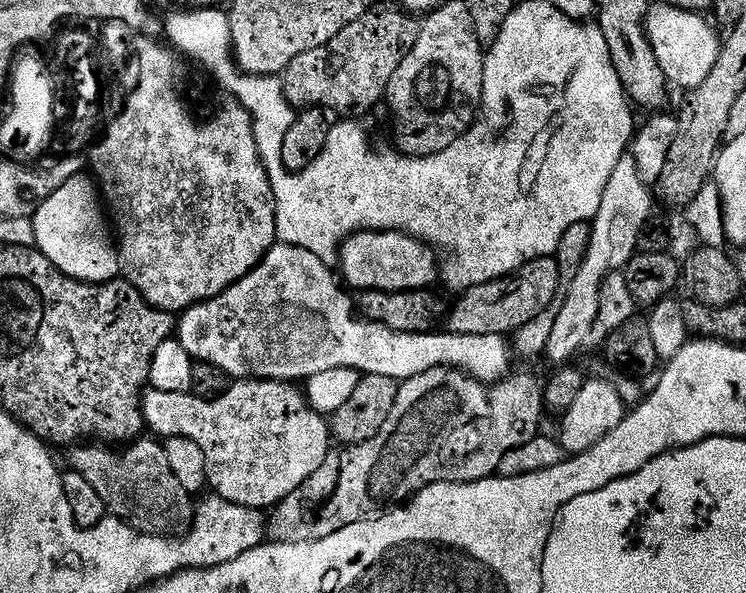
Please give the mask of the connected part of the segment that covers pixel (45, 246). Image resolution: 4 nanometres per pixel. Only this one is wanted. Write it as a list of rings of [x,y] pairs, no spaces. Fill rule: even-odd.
[[[83,174],[71,176],[37,206],[31,217],[34,238],[36,239],[34,247],[43,256],[50,258],[50,262],[62,274],[87,284],[104,284],[121,275],[120,254],[117,241],[114,239],[113,229],[110,227],[109,217],[106,215],[105,205],[102,203],[102,193],[97,181],[91,175],[88,176],[83,176]]]

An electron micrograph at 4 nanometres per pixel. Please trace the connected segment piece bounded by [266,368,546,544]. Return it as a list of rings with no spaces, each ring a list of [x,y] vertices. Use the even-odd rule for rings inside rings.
[[[456,368],[426,370],[426,374],[414,374],[414,378],[403,381],[382,430],[366,442],[345,447],[340,472],[331,466],[318,469],[294,494],[271,509],[266,520],[267,535],[281,544],[313,544],[381,510],[403,505],[431,484],[469,484],[495,477],[499,462],[510,450],[541,435],[540,423],[546,417],[542,380],[532,372],[515,372],[488,387]]]

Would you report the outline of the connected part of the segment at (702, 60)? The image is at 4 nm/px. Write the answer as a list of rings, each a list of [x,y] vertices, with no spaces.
[[[671,2],[653,3],[646,13],[644,28],[648,32],[650,46],[654,48],[654,58],[662,66],[669,85],[691,90],[706,82],[706,74],[714,70],[720,57],[722,36],[711,23],[704,21],[703,15],[676,8]]]

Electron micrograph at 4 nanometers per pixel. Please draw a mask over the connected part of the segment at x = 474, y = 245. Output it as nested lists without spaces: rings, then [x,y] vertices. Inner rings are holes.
[[[547,2],[540,4],[520,4],[517,3],[513,7],[512,13],[506,18],[506,22],[502,26],[502,30],[498,34],[498,38],[487,49],[484,57],[484,81],[482,82],[482,98],[478,115],[471,128],[464,135],[459,136],[454,143],[446,150],[442,150],[438,154],[430,154],[429,156],[405,156],[399,151],[391,150],[392,152],[379,152],[376,148],[371,148],[368,145],[368,136],[364,133],[364,128],[360,124],[355,124],[355,119],[344,118],[341,124],[333,123],[328,129],[328,137],[326,138],[326,146],[322,150],[322,154],[318,154],[318,158],[314,158],[314,162],[310,162],[310,166],[306,166],[302,171],[293,175],[291,180],[278,181],[278,188],[272,190],[272,198],[276,201],[276,238],[281,244],[289,244],[290,246],[298,246],[310,250],[310,254],[318,254],[318,258],[322,258],[326,262],[332,262],[337,259],[338,249],[341,243],[352,236],[355,232],[404,232],[408,236],[413,236],[416,240],[421,240],[424,244],[431,246],[433,249],[442,251],[448,255],[448,261],[441,263],[438,268],[438,276],[450,291],[455,294],[463,294],[468,292],[474,286],[482,286],[486,282],[494,282],[503,276],[509,276],[512,272],[517,272],[523,264],[528,264],[531,260],[537,260],[543,256],[555,257],[558,250],[558,242],[562,242],[562,234],[566,234],[566,230],[570,230],[570,226],[578,226],[579,224],[588,224],[598,214],[598,206],[602,206],[602,194],[606,190],[606,182],[610,182],[610,174],[614,174],[614,166],[618,166],[618,162],[629,151],[630,148],[630,130],[628,127],[632,124],[633,105],[630,103],[627,96],[624,94],[624,87],[618,78],[618,70],[614,70],[614,62],[610,62],[610,46],[606,46],[606,38],[602,34],[599,23],[585,22],[575,20],[574,18],[562,14],[556,8],[551,8]]]

